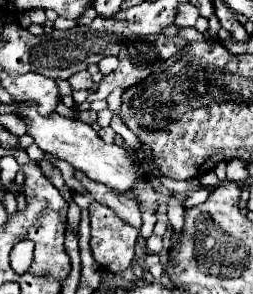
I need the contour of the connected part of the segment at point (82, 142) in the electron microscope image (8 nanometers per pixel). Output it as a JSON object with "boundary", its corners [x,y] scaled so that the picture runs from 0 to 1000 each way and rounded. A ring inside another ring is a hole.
{"boundary":[[[115,344],[67,350],[67,364],[75,364],[67,398],[99,412],[107,459],[123,459],[138,473],[154,507],[225,527],[233,541],[281,554],[296,575],[328,582],[352,609],[407,622],[470,656],[494,656],[502,643],[534,643],[534,670],[549,677],[561,714],[561,769],[549,779],[549,796],[573,813],[605,796],[605,776],[621,755],[617,735],[605,731],[621,711],[621,650],[597,636],[597,622],[581,609],[549,609],[542,561],[526,554],[526,541],[502,527],[502,514],[486,500],[415,486],[383,459],[383,446],[344,418],[296,412],[296,405],[273,405],[273,398],[249,398],[225,384],[202,384],[202,398],[170,398],[154,384],[154,371],[138,371],[138,357],[123,357]],[[573,629],[589,629],[589,643],[557,643]]]}

